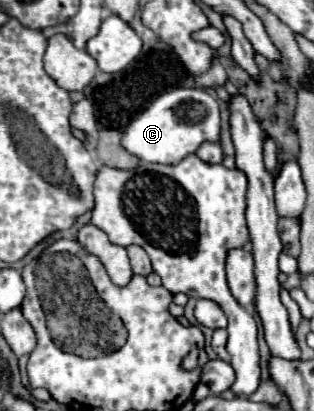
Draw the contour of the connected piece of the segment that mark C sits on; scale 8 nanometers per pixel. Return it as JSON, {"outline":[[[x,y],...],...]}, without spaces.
{"outline":[[[178,87],[160,95],[146,111],[142,111],[126,129],[122,145],[142,161],[160,163],[160,165],[178,165],[204,141],[220,139],[220,107],[214,97],[202,89]]]}

